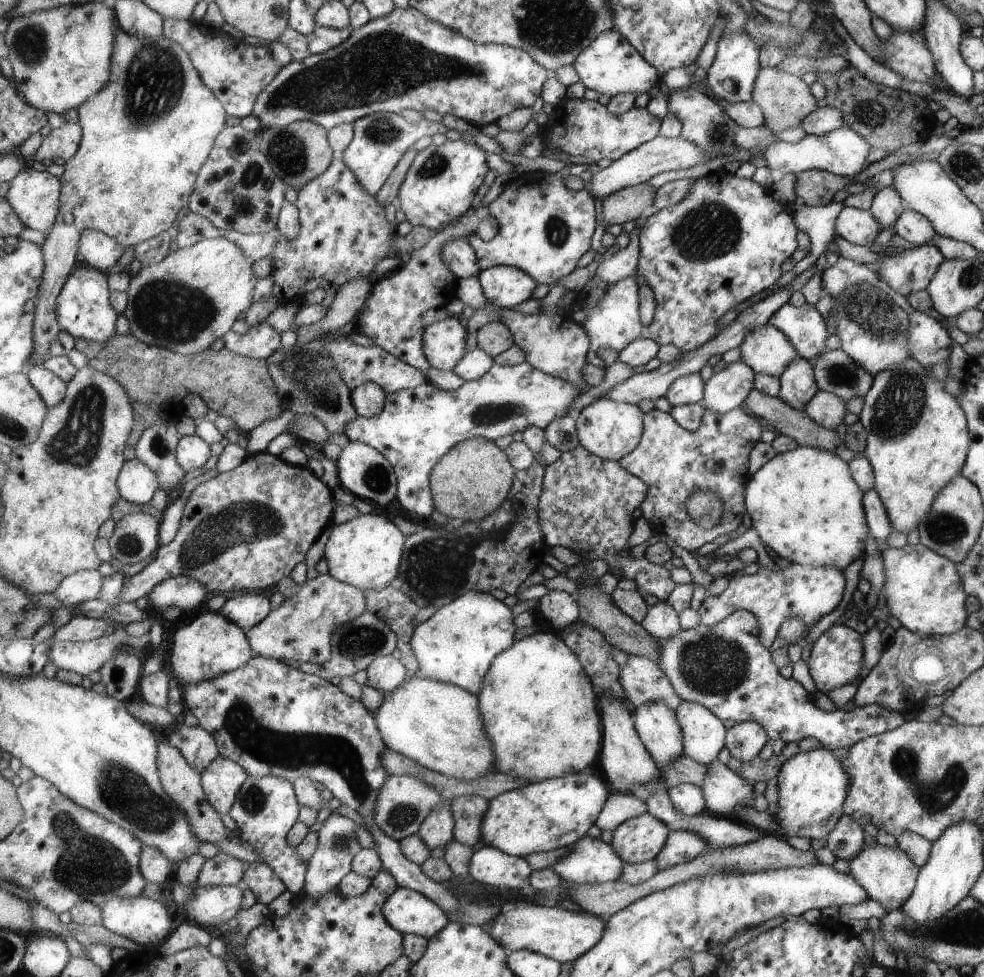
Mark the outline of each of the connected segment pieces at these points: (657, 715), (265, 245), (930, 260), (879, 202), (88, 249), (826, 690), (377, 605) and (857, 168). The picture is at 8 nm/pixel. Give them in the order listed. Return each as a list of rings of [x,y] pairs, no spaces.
[[[666,702],[642,704],[633,715],[639,736],[659,766],[669,767],[686,754],[678,714]]]
[[[279,228],[266,233],[251,233],[248,235],[239,231],[227,231],[227,238],[240,246],[247,258],[250,258],[252,262],[257,262],[257,260],[261,260],[265,256],[270,256],[280,234]]]
[[[919,245],[910,249],[895,249],[891,255],[883,259],[875,272],[896,292],[906,297],[915,291],[922,291],[934,276],[934,272],[943,264],[945,257],[939,249],[930,245]]]
[[[892,186],[878,190],[872,198],[871,206],[868,209],[878,221],[881,230],[894,226],[898,220],[898,216],[905,211],[905,202],[898,195],[897,190]]]
[[[90,229],[83,231],[78,252],[92,267],[106,272],[123,258],[125,249],[115,237]]]
[[[851,624],[831,625],[811,645],[810,656],[806,662],[816,690],[830,696],[834,688],[855,681],[860,676],[861,656],[861,634],[857,634],[857,630],[851,632]]]
[[[392,585],[381,590],[366,590],[367,611],[385,620],[398,635],[398,648],[402,663],[408,668],[409,678],[415,677],[420,662],[412,645],[412,632],[415,631],[414,618],[421,610],[408,594]]]
[[[843,124],[839,128],[822,135],[806,134],[797,143],[775,141],[768,144],[765,149],[761,149],[769,170],[779,170],[783,174],[791,172],[791,174],[796,175],[807,169],[815,169],[827,171],[848,180],[853,179],[869,166],[867,162],[869,150],[868,142],[862,136],[859,136],[854,129]]]

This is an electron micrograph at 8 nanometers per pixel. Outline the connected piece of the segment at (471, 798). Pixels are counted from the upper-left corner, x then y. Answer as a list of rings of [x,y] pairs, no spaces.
[[[463,795],[451,800],[450,807],[456,820],[454,838],[468,847],[482,840],[482,822],[490,801],[479,795]]]

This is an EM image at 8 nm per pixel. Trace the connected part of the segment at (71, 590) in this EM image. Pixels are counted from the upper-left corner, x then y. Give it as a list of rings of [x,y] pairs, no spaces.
[[[99,569],[77,571],[69,575],[53,593],[64,605],[97,599],[102,592],[104,574]]]

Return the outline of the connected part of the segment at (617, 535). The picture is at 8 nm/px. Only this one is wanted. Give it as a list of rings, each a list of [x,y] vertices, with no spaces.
[[[579,445],[574,451],[564,452],[562,453],[562,457],[559,458],[557,462],[551,463],[546,466],[546,478],[544,480],[544,491],[540,499],[540,507],[539,507],[539,518],[542,526],[542,531],[544,534],[544,541],[549,547],[567,547],[573,549],[575,552],[578,552],[584,560],[592,561],[597,559],[603,559],[610,566],[610,571],[615,573],[623,578],[631,579],[635,582],[636,588],[640,590],[643,595],[649,595],[657,597],[660,601],[668,601],[670,599],[671,594],[675,590],[675,587],[678,584],[673,580],[672,574],[670,570],[667,570],[665,566],[655,564],[651,562],[646,556],[642,558],[635,559],[629,555],[629,550],[627,546],[629,546],[629,536],[631,536],[631,532],[633,532],[633,524],[635,524],[635,520],[631,517],[635,514],[635,510],[640,508],[643,504],[643,501],[647,498],[648,495],[648,484],[638,476],[631,474],[626,468],[623,468],[623,465],[620,461],[608,461],[599,458],[599,456],[594,455],[592,452],[589,452],[587,448],[583,445]]]

